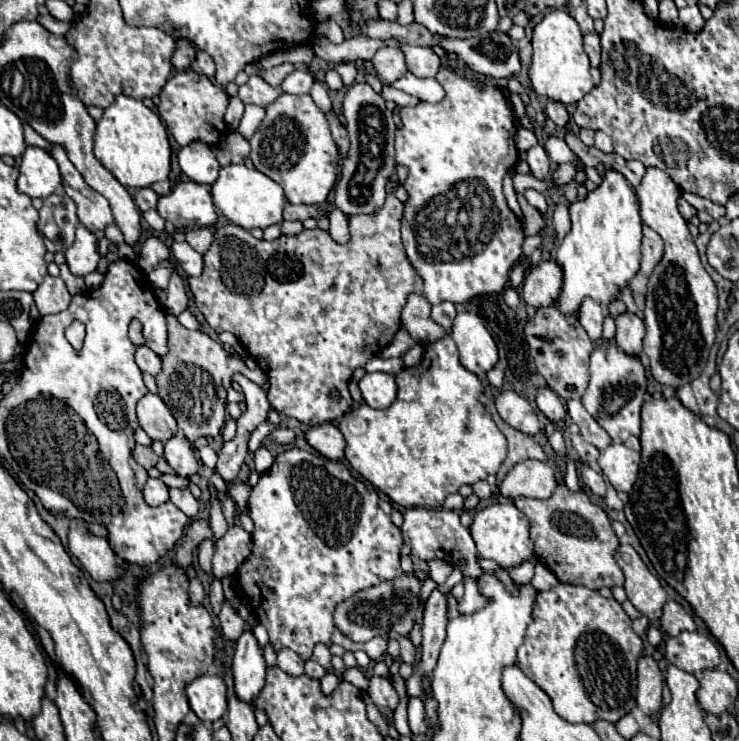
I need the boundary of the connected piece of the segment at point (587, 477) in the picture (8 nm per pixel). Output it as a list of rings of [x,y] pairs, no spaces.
[[[580,463],[580,479],[582,479],[582,483],[584,483],[586,487],[592,489],[592,493],[604,497],[604,493],[606,493],[606,483],[604,483],[602,475],[596,473],[588,463]]]

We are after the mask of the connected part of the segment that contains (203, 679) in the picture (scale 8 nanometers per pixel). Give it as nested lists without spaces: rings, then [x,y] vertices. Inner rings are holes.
[[[200,675],[186,685],[190,709],[202,721],[216,721],[226,711],[226,683],[218,675]]]

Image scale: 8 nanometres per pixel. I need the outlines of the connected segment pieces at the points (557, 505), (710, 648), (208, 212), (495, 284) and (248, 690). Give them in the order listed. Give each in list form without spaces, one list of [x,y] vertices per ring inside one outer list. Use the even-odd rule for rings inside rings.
[[[558,485],[550,499],[516,499],[514,505],[530,519],[530,535],[540,563],[544,563],[562,583],[584,585],[588,589],[624,585],[624,575],[614,561],[618,537],[608,515],[584,491],[570,491]]]
[[[682,631],[666,639],[666,661],[688,673],[702,673],[718,667],[718,647],[700,633]]]
[[[186,181],[172,187],[168,195],[158,199],[156,211],[176,229],[192,229],[192,227],[208,227],[216,223],[216,207],[212,203],[210,189]]]
[[[454,59],[444,61],[444,67],[436,75],[446,91],[446,99],[440,103],[418,103],[416,107],[402,107],[400,119],[404,127],[396,131],[396,163],[410,169],[404,183],[408,201],[404,203],[406,207],[402,217],[402,241],[408,259],[424,279],[424,297],[432,305],[438,305],[442,301],[464,303],[476,295],[502,291],[510,279],[514,263],[522,255],[524,243],[520,219],[510,211],[502,195],[502,179],[506,171],[518,163],[518,149],[514,145],[514,115],[500,87],[486,81],[486,87],[480,89],[460,77],[454,71],[454,65]],[[460,211],[466,211],[470,215],[476,235],[466,231],[458,223]]]
[[[244,631],[236,641],[232,675],[234,675],[236,695],[242,701],[252,703],[252,699],[264,687],[264,677],[266,677],[266,661],[262,655],[262,647],[252,631]]]

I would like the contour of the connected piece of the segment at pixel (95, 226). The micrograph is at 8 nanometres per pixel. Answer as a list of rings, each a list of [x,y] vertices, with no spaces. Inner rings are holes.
[[[52,145],[52,157],[60,167],[64,191],[78,205],[78,219],[82,221],[82,225],[86,225],[92,233],[102,231],[106,225],[110,225],[112,223],[110,203],[84,181],[80,171],[66,157],[66,151],[60,145]]]

